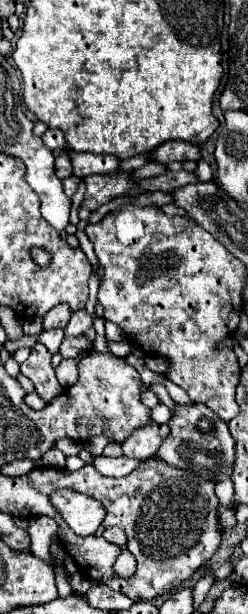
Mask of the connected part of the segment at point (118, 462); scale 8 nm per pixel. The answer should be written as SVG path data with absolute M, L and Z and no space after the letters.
M95 456L93 466L97 468L97 472L101 472L103 476L125 476L129 472L133 472L141 462L139 460L131 460L127 456L121 458L109 458L109 456Z

